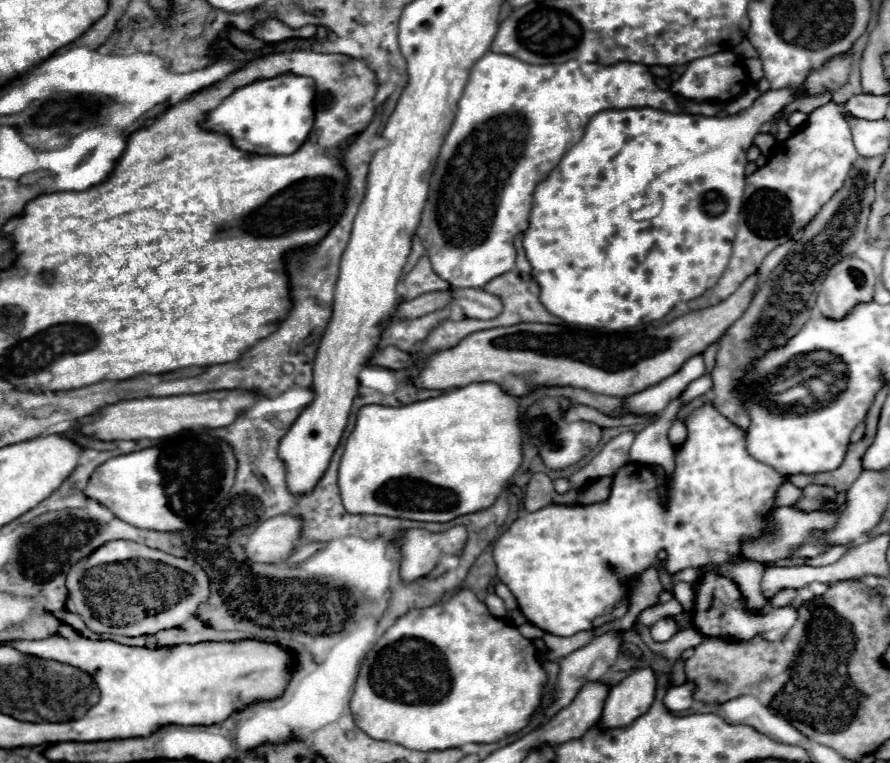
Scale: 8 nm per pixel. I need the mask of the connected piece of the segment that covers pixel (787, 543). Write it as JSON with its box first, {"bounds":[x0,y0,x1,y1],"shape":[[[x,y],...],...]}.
{"bounds":[742,505,845,564],"shape":[[[842,505],[836,512],[822,512],[822,510],[812,510],[812,512],[802,512],[802,510],[796,510],[796,508],[790,508],[790,506],[784,506],[784,508],[776,508],[776,512],[772,512],[772,522],[776,524],[776,532],[768,532],[768,536],[764,536],[764,540],[760,540],[760,544],[744,544],[742,548],[742,556],[744,558],[750,558],[750,560],[756,560],[756,562],[762,562],[762,564],[770,564],[770,562],[778,562],[778,560],[786,560],[792,552],[792,548],[798,548],[806,542],[812,540],[812,534],[822,530],[822,514],[828,514],[830,520],[826,524],[824,530],[832,528],[845,505]]]}

